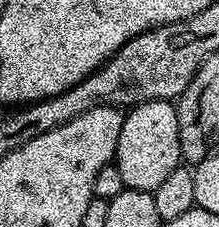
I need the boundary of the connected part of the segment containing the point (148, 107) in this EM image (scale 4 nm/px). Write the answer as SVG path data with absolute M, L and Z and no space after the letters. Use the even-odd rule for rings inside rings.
M170 100L147 101L125 115L115 162L126 187L153 192L182 162L177 108Z

